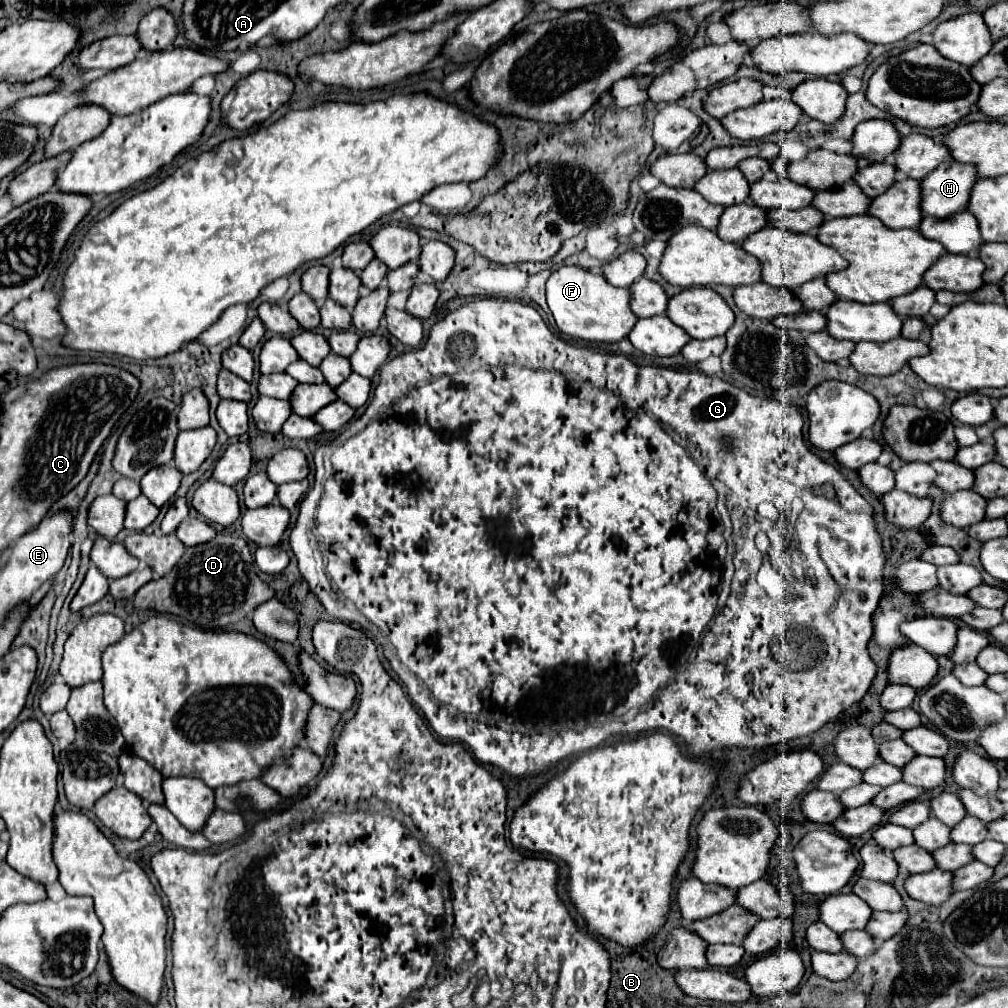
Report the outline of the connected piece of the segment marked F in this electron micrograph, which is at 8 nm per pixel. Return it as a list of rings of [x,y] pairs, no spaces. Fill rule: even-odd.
[[[563,265],[557,271],[551,273],[547,279],[547,305],[555,317],[557,327],[571,337],[579,337],[585,341],[597,341],[597,343],[617,343],[629,335],[633,325],[637,323],[637,315],[631,311],[629,303],[629,289],[627,287],[615,287],[609,285],[603,275],[593,275],[591,271],[577,267],[577,265]]]

